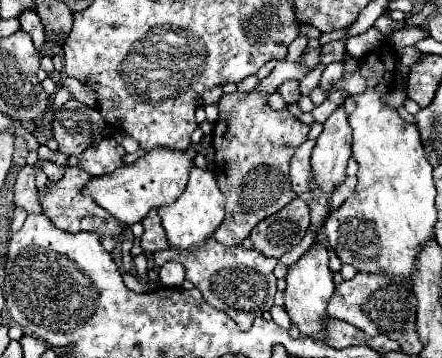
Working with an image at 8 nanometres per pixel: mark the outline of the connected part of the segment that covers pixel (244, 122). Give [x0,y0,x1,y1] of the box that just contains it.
[213,92,309,246]

